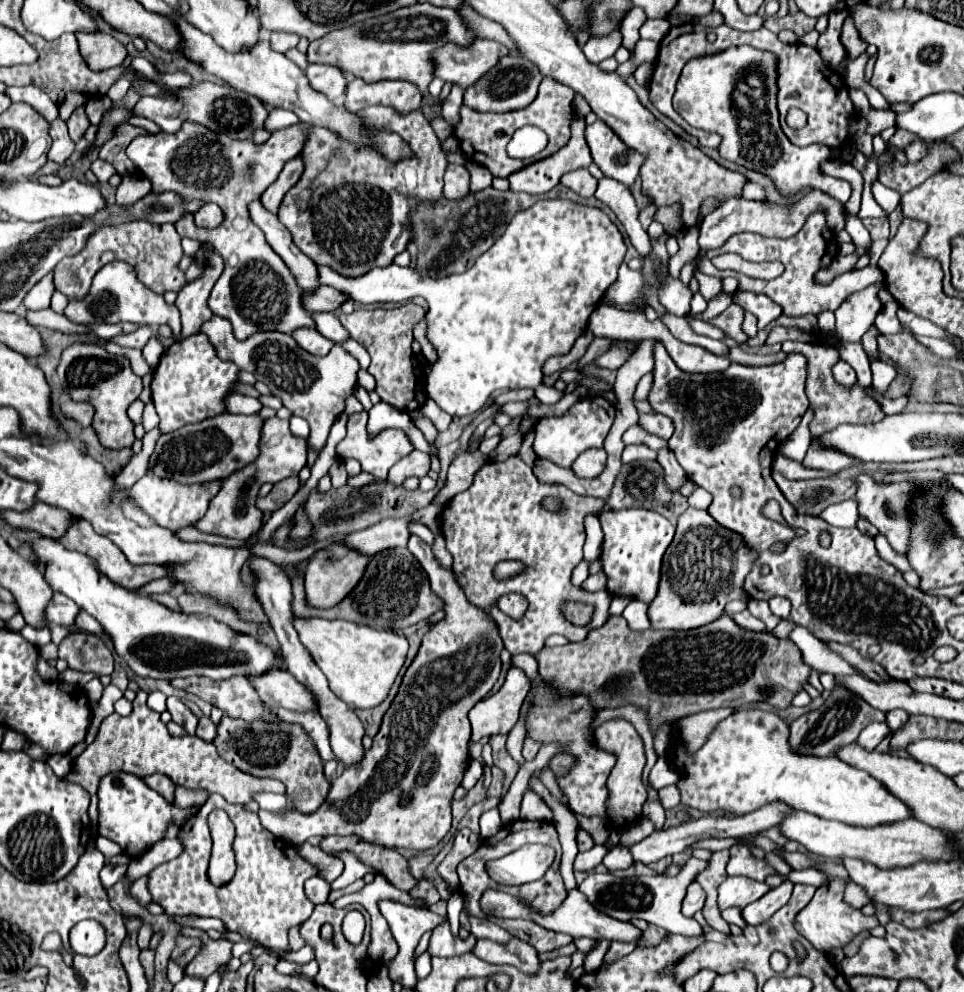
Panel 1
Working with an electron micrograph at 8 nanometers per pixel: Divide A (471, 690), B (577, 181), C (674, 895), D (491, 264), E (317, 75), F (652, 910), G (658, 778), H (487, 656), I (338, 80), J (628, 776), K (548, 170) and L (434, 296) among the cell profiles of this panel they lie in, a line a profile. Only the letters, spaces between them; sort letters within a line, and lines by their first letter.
A H
B
C F
D L
E I
G
J
K

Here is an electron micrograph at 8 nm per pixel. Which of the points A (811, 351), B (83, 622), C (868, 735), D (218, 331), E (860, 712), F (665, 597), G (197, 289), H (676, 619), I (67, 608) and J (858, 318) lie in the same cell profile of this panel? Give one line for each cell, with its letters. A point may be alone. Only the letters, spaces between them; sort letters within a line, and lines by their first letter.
A
B
C
D
E
F H
G
I
J

